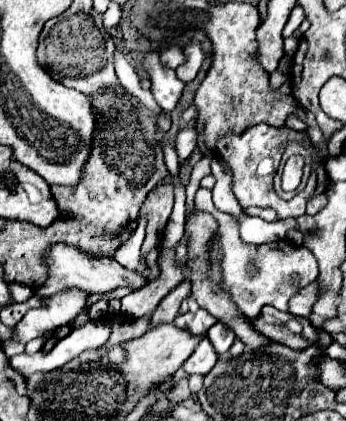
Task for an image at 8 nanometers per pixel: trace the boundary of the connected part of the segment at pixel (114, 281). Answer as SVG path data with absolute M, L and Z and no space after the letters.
M54 244L48 254L46 254L46 264L50 268L50 276L46 280L44 286L40 286L36 292L40 296L52 296L58 294L62 290L70 290L70 288L78 288L78 290L86 290L88 294L106 294L112 292L116 288L132 288L132 290L140 290L148 284L148 278L144 274L138 274L134 270L124 268L122 264L118 264L114 258L96 258L92 254L84 254L80 250L76 250L74 246L64 246L64 244Z

